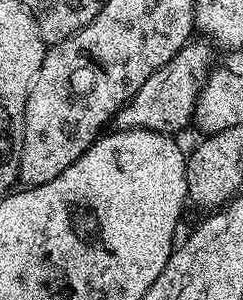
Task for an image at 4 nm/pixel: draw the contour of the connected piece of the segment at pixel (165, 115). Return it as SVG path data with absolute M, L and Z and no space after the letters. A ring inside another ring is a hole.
M191 40L168 60L132 96L130 101L114 115L112 122L119 130L155 130L161 134L173 135L174 130L182 130L191 125L194 117L194 105L198 94L202 91L202 84L210 75L215 65L211 43L206 40ZM211 50L211 51L210 51ZM214 62L214 63L213 63Z

